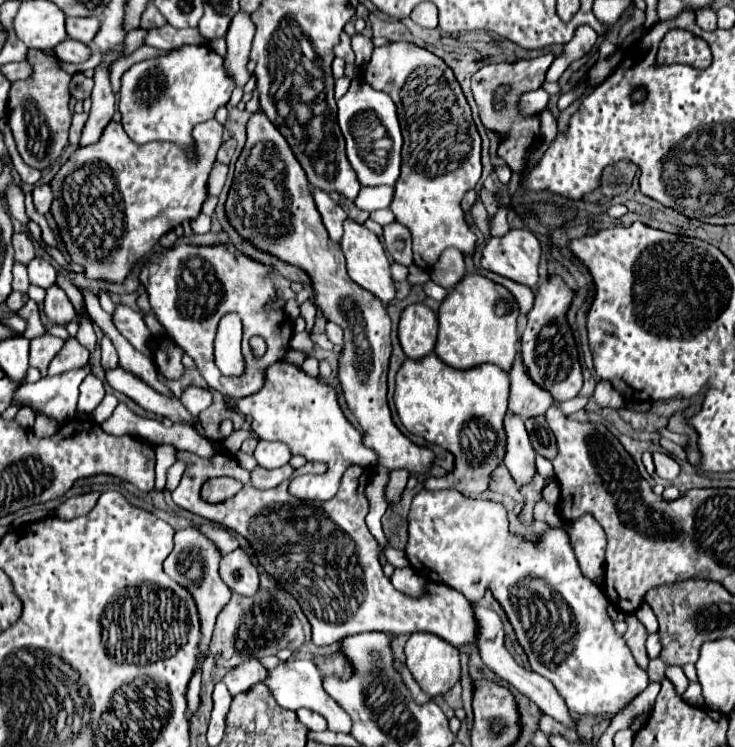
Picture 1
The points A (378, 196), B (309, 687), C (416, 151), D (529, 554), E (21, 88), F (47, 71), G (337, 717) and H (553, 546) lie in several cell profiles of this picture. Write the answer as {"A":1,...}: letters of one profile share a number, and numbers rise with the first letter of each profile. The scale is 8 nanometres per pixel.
{"A":1,"B":2,"C":3,"D":4,"E":5,"F":5,"G":2,"H":4}

